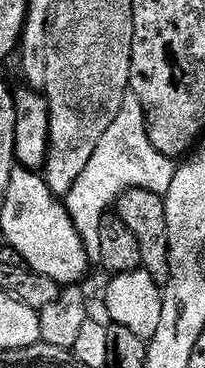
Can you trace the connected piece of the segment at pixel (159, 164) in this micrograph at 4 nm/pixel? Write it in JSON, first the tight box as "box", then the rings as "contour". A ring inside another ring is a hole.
{"box":[65,93,176,264],"contour":[[[128,93],[123,99],[121,113],[117,113],[117,118],[113,120],[113,125],[109,125],[105,137],[101,137],[89,165],[85,165],[81,177],[77,177],[73,189],[69,189],[65,196],[67,212],[73,225],[77,225],[77,233],[92,264],[101,264],[97,232],[108,214],[107,206],[110,203],[112,206],[119,196],[133,189],[149,189],[149,193],[166,196],[169,185],[173,185],[176,166],[176,160],[165,157],[165,153],[157,153],[157,149],[153,149],[153,141],[149,141],[147,132],[147,115],[143,111],[141,101],[136,95]]]}

